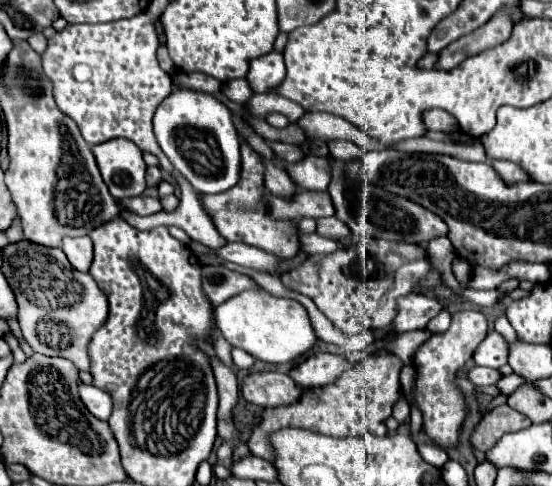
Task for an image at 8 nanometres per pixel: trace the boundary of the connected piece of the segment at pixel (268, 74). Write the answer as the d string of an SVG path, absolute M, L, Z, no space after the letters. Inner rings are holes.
M271 51L263 57L257 57L251 63L251 69L245 79L247 79L249 87L253 89L253 93L275 91L281 85L281 81L285 79L283 55L277 51Z

